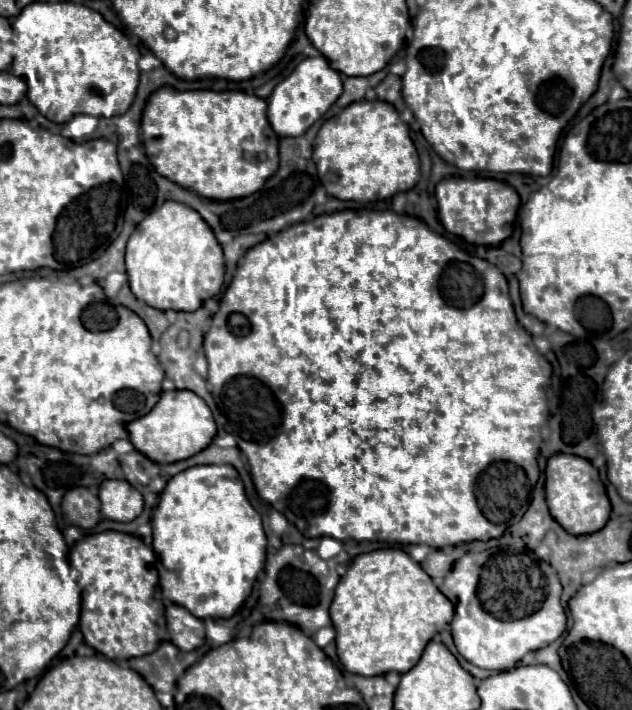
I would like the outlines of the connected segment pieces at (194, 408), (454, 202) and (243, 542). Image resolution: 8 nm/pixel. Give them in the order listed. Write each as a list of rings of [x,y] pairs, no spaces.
[[[190,390],[162,392],[158,404],[146,416],[130,422],[126,430],[134,448],[158,464],[170,464],[190,458],[204,450],[216,436],[216,424],[210,408],[200,396]]]
[[[444,178],[436,186],[438,218],[442,226],[462,236],[470,244],[478,246],[500,246],[510,234],[516,220],[520,198],[516,190],[494,178]]]
[[[194,466],[194,468],[188,468],[188,470],[180,472],[180,474],[176,474],[160,494],[158,508],[152,514],[152,528],[154,528],[154,544],[152,544],[152,548],[154,548],[154,554],[158,558],[160,588],[162,588],[164,598],[172,600],[174,604],[180,604],[180,606],[188,608],[196,618],[202,618],[202,620],[204,618],[230,618],[242,606],[242,602],[248,598],[248,594],[252,592],[252,584],[254,584],[258,572],[262,570],[264,558],[266,558],[266,536],[264,536],[264,528],[262,528],[262,518],[252,508],[252,504],[248,502],[246,492],[244,492],[244,484],[242,484],[238,472],[234,468],[230,468],[230,466]]]

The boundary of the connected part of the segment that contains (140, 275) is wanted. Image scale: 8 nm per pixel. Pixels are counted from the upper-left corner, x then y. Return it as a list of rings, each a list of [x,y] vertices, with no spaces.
[[[168,200],[150,212],[132,232],[126,246],[126,274],[134,296],[158,310],[194,312],[206,298],[220,292],[224,256],[202,216],[186,204]]]

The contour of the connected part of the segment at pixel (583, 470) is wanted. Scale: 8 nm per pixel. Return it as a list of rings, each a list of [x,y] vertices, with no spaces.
[[[554,454],[546,464],[546,502],[552,518],[570,534],[592,534],[600,530],[610,516],[610,500],[598,470],[576,454]]]

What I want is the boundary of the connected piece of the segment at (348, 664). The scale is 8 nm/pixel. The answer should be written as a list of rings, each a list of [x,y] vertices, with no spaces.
[[[382,548],[360,554],[338,582],[330,606],[336,630],[338,658],[352,674],[380,676],[390,670],[408,672],[436,632],[454,616],[450,600],[434,586],[432,578],[398,548]]]

